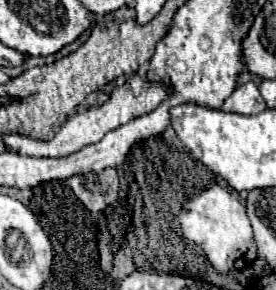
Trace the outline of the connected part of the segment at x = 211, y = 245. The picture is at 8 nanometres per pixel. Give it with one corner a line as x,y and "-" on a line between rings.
218,184
184,202
180,210
180,226
182,234
204,250
208,262
214,266
216,272
226,274
234,268
236,260
256,254
256,246
252,242
252,226
248,222
244,204

